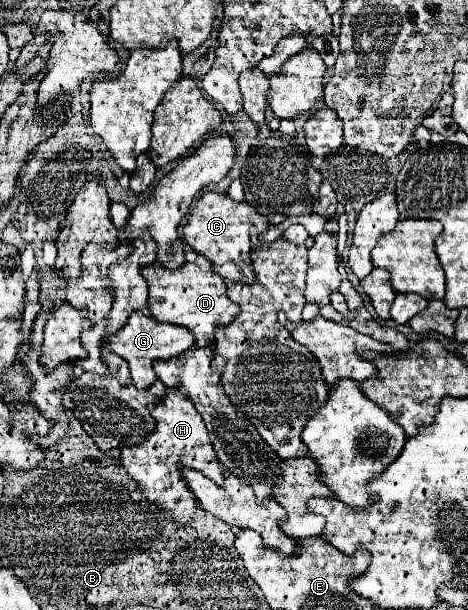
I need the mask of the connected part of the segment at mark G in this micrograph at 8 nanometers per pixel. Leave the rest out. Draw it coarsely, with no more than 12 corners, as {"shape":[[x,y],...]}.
{"shape":[[141,310],[105,348],[129,364],[133,386],[155,382],[153,362],[195,342],[189,330],[155,322]]}

